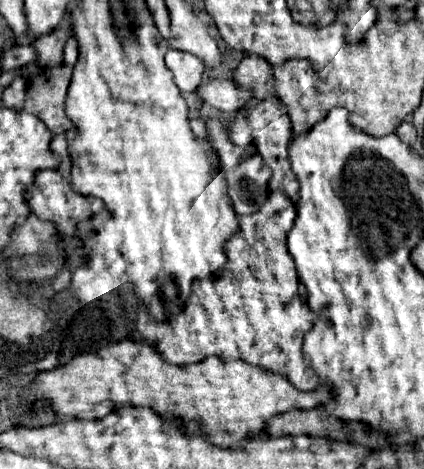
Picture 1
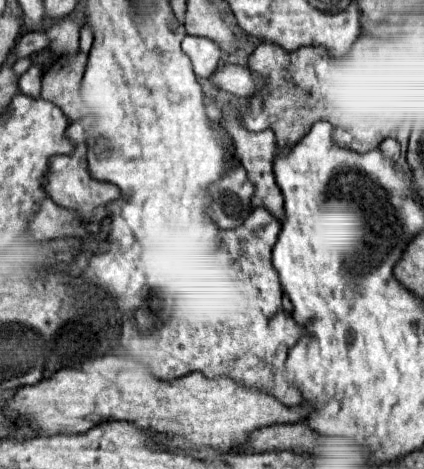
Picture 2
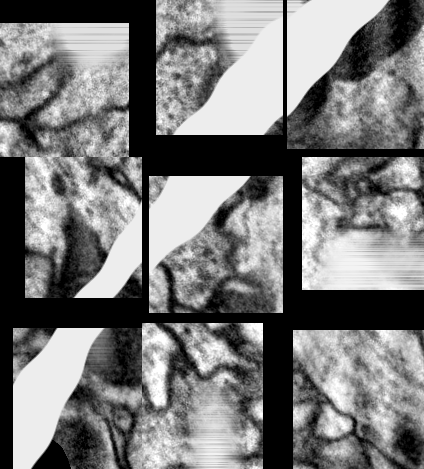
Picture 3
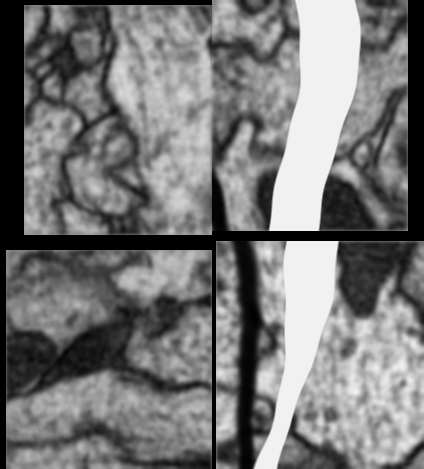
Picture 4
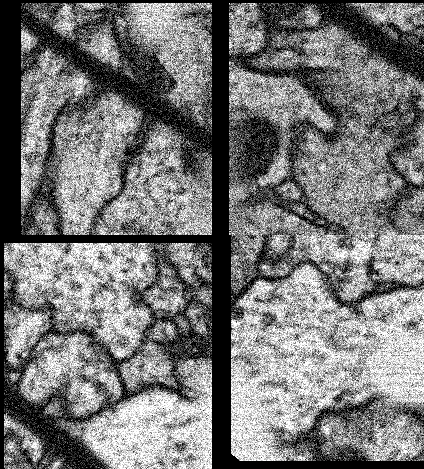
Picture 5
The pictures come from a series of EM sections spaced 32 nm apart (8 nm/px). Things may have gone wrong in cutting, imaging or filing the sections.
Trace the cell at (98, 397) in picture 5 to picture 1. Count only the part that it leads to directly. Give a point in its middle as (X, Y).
(52, 199)

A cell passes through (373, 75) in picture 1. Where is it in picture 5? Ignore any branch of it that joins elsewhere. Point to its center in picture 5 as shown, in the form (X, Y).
(346, 180)

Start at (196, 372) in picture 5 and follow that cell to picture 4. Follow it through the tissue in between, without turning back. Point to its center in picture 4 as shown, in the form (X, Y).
(87, 43)

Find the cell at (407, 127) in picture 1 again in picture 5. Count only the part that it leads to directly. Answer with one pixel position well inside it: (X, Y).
(289, 191)

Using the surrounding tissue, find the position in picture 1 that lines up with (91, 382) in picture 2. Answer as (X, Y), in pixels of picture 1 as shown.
(107, 368)

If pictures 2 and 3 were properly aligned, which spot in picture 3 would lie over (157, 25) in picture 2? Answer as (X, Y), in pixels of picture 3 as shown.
(383, 426)

